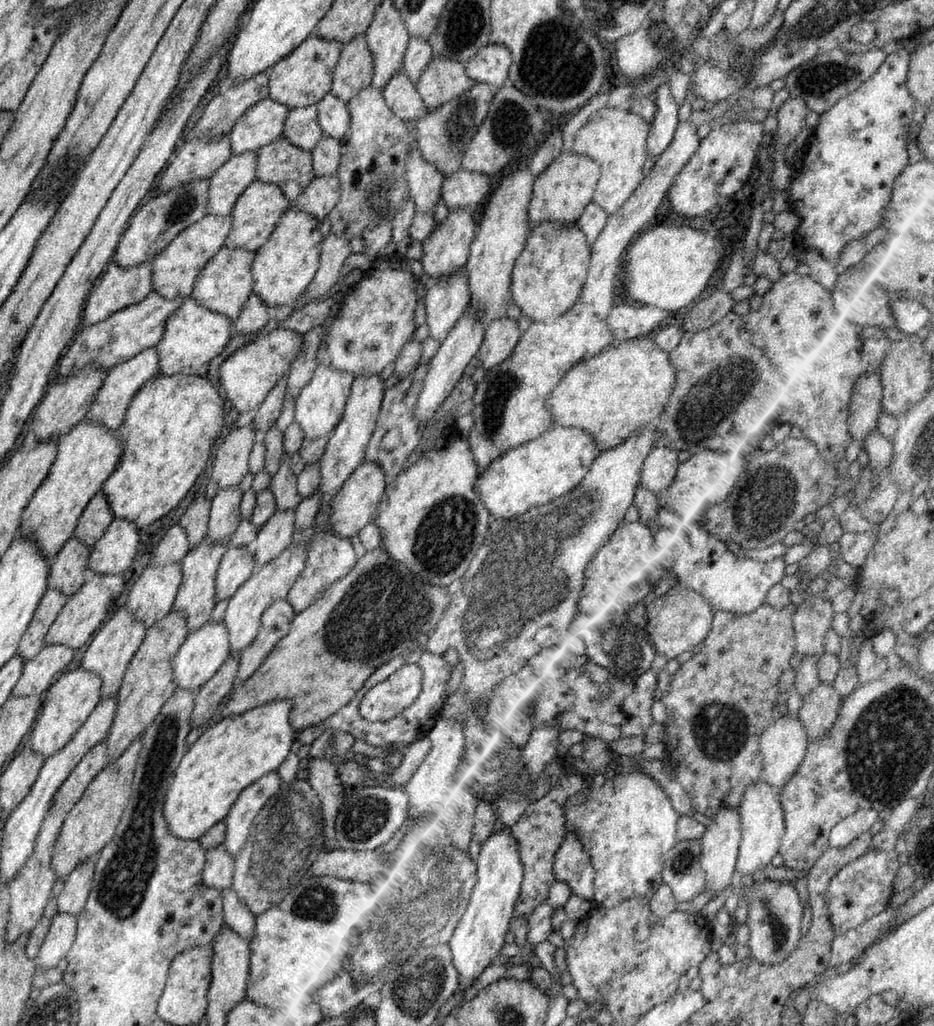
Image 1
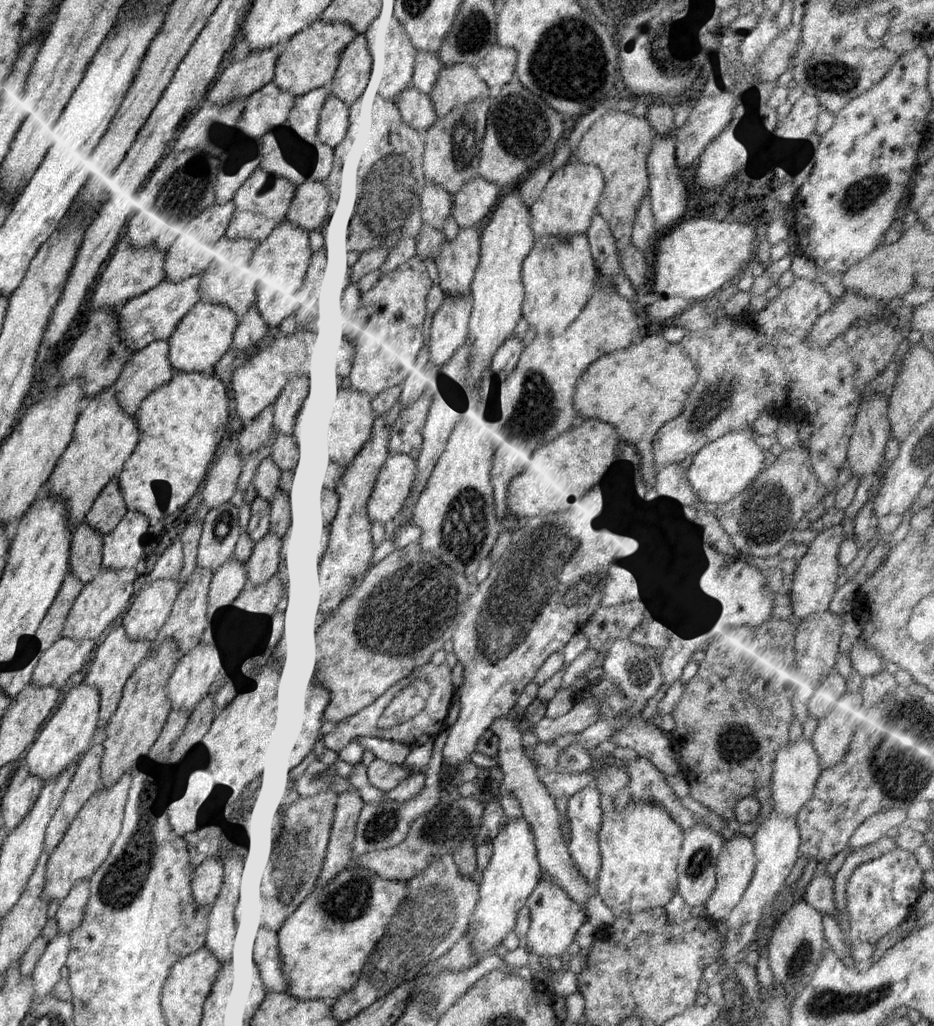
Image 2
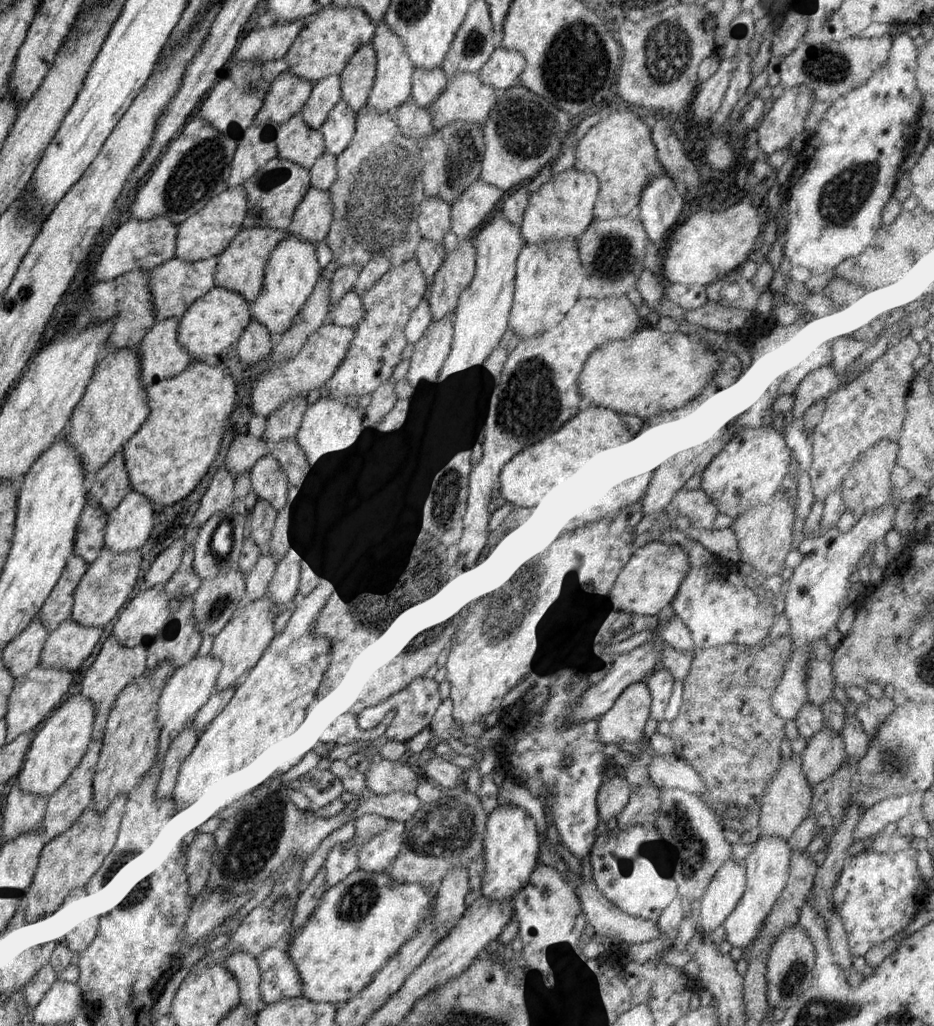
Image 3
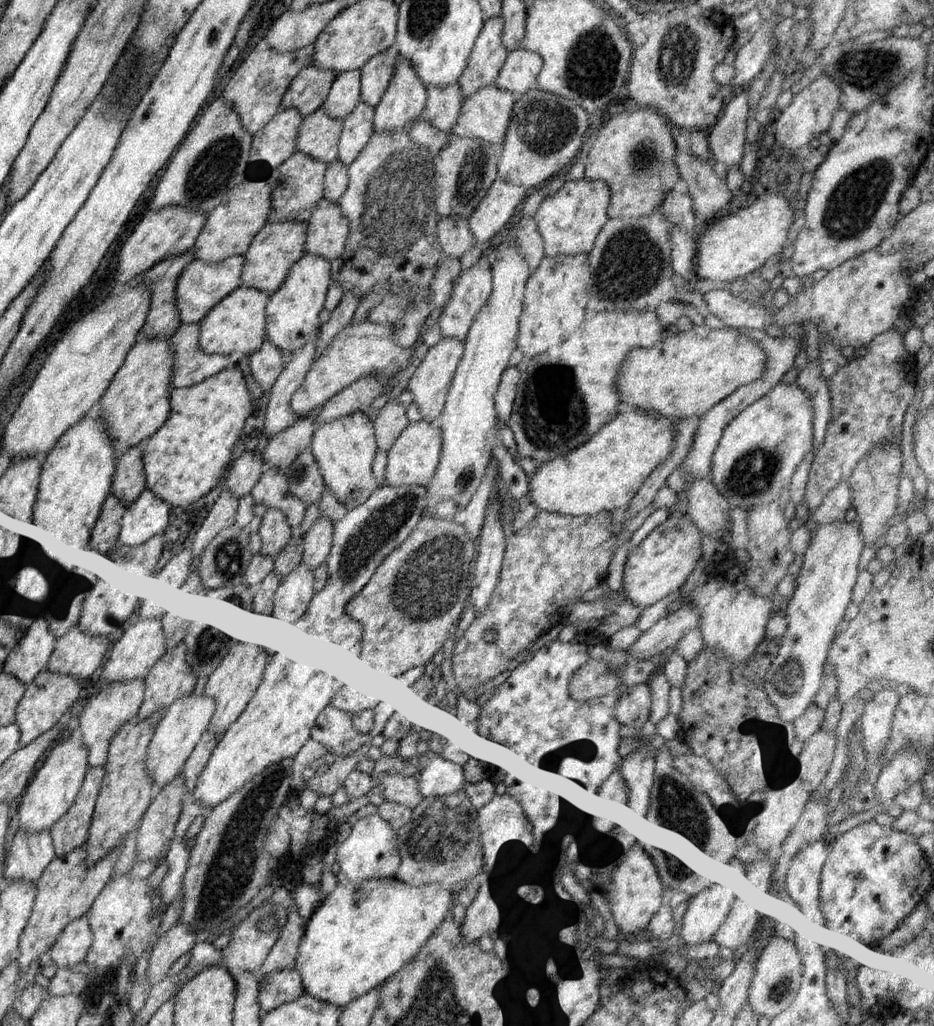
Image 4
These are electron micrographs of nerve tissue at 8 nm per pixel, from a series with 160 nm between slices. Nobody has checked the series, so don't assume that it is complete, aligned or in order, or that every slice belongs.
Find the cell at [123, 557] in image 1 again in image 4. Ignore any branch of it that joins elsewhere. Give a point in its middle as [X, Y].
[147, 518]

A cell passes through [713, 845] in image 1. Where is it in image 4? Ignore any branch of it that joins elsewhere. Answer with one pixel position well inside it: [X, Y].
[706, 912]

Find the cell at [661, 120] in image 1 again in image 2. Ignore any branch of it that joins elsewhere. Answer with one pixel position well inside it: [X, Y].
[668, 196]

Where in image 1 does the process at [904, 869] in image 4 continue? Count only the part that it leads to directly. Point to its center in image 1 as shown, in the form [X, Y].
[862, 890]

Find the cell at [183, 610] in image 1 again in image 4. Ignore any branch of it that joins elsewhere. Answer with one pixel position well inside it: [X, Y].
[171, 678]

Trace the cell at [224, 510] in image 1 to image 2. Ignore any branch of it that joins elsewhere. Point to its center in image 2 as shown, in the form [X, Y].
[221, 529]

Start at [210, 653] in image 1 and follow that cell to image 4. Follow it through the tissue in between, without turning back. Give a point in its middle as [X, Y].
[184, 722]

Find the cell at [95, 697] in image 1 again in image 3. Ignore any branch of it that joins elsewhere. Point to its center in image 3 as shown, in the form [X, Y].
[59, 747]

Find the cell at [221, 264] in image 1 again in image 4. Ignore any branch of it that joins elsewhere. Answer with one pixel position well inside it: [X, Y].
[275, 248]

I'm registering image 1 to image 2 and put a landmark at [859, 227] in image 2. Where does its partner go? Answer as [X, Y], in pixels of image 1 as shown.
[852, 232]

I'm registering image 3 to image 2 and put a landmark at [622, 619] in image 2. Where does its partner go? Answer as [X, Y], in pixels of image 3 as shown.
[619, 624]

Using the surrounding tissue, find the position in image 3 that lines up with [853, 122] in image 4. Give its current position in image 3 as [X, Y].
[840, 120]

